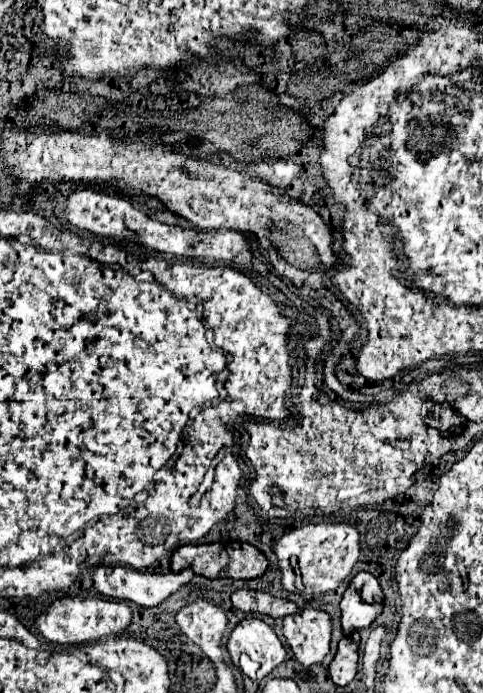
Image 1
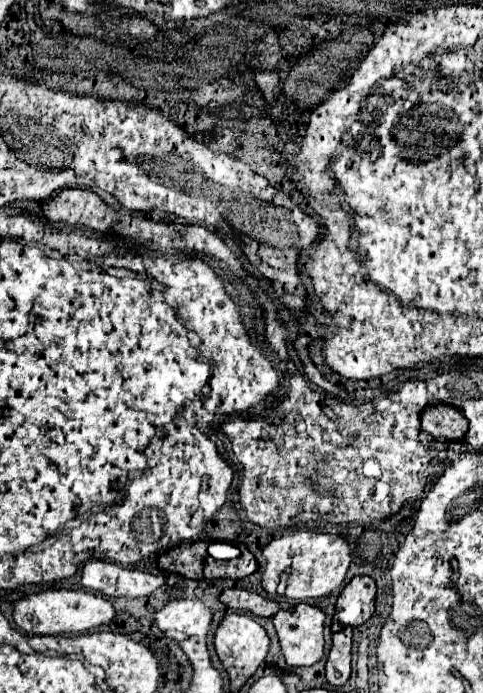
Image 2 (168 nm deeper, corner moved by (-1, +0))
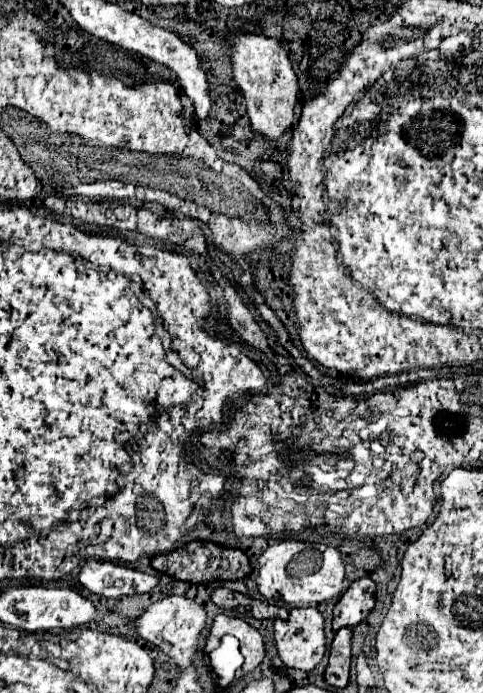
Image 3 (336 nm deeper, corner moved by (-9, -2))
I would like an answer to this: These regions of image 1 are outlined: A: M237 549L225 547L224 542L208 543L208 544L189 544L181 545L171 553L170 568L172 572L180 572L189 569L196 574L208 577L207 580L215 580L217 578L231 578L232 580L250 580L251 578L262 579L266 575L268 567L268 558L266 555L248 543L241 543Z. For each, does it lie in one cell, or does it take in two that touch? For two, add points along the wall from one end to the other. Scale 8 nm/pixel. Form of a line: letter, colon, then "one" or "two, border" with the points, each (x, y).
A: one

